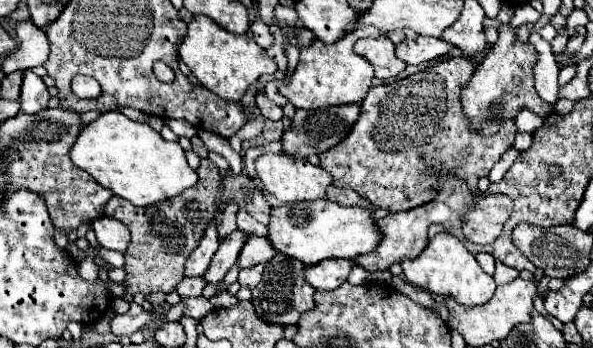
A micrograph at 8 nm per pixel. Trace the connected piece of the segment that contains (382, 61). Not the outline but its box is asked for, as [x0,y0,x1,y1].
[355,37,407,79]

